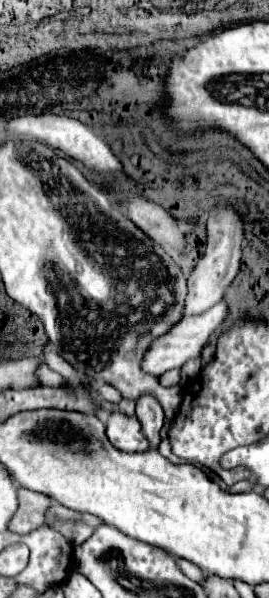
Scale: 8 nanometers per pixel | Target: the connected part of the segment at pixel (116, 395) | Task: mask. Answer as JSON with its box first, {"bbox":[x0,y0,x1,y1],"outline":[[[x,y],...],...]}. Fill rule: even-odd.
{"bbox":[99,383,123,403],"outline":[[[103,383],[101,387],[99,387],[99,393],[101,393],[101,397],[103,399],[107,399],[107,401],[111,401],[111,403],[119,403],[123,397],[121,397],[121,391],[117,391],[115,387],[111,387],[111,385],[107,385],[107,383]]]}

